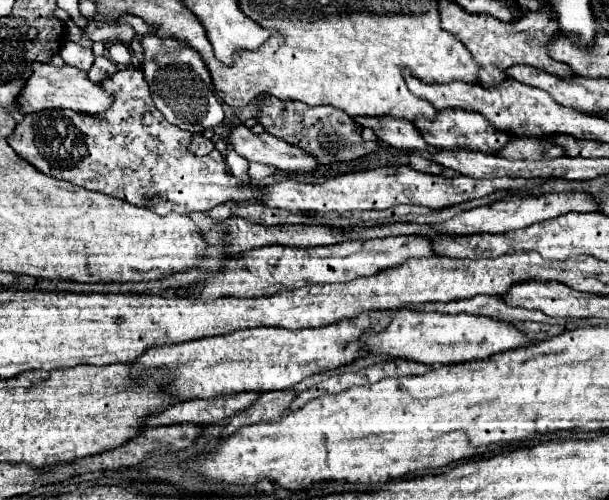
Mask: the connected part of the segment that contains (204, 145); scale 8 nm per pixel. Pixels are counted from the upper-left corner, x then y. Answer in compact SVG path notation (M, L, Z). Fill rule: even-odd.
M193 135L193 141L191 141L191 149L199 155L207 155L215 149L215 143L203 135Z

